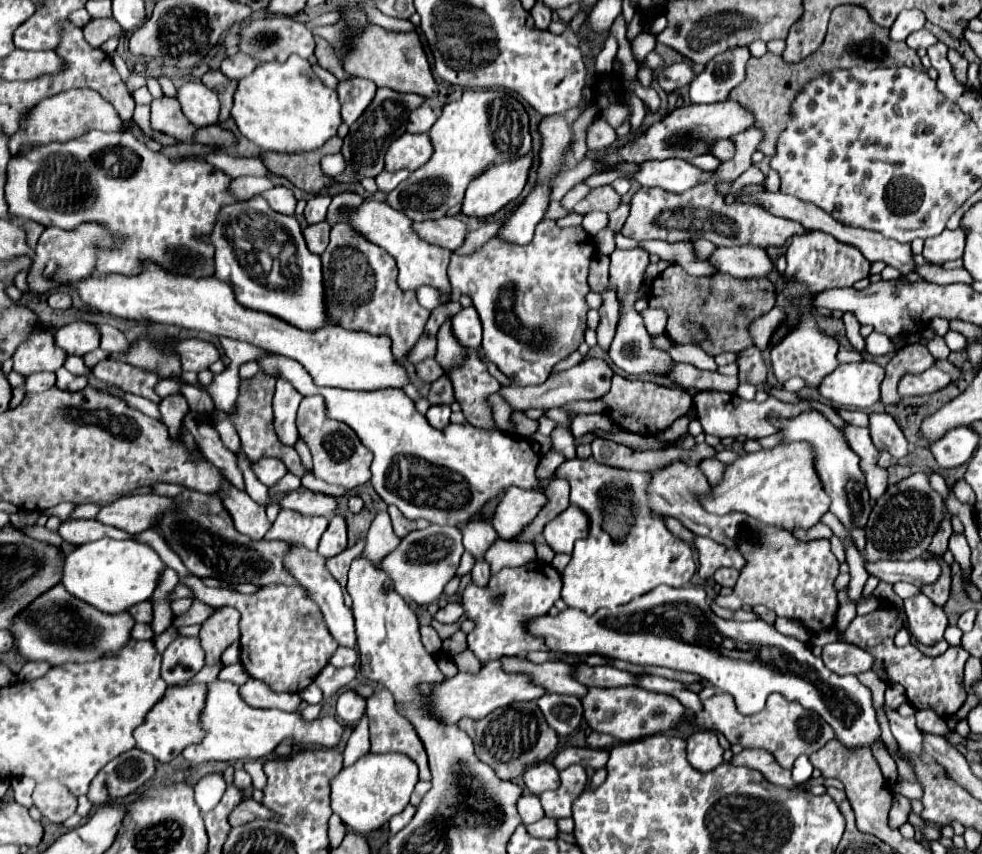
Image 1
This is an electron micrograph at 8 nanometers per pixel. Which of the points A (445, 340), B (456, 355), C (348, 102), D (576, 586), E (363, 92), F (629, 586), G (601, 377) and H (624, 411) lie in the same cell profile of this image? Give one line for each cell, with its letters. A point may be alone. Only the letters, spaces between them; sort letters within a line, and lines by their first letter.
A B
C E
D F
G
H

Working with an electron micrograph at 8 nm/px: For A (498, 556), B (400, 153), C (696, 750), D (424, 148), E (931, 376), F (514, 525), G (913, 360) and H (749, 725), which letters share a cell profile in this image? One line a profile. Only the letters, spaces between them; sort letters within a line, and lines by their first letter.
A
B D
C
E
F
G
H

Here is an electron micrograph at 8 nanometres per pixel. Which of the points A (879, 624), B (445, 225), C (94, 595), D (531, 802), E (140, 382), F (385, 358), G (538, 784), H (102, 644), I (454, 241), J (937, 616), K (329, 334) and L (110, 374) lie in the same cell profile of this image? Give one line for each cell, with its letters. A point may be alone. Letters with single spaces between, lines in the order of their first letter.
A
B I
C
D
E L
F K
G
H
J

